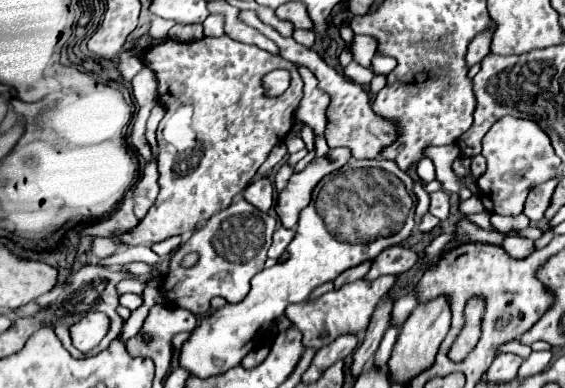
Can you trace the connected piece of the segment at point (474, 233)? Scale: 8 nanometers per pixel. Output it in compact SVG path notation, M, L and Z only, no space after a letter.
M465 218L459 222L457 234L459 234L459 238L452 241L456 246L471 242L501 245L506 237L506 235L503 233L487 232L487 230L481 230L479 226L471 224L471 222L469 222L469 220L465 220Z

